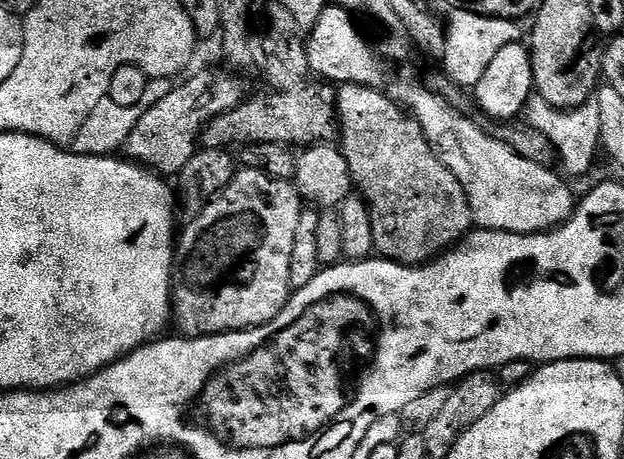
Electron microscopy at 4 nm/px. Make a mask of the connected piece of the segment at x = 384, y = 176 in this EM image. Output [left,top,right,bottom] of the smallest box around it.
[339,84,475,266]

